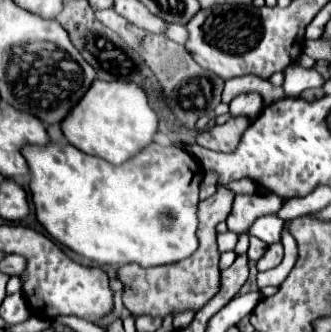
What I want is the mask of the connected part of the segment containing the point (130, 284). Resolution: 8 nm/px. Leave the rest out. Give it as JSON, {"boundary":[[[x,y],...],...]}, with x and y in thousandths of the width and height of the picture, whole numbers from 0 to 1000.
{"boundary":[[[662,554],[656,578],[601,614],[601,747],[565,783],[541,795],[505,795],[492,807],[420,807],[414,795],[384,795],[360,807],[360,843],[378,855],[372,910],[396,934],[402,952],[480,952],[505,946],[535,952],[541,940],[583,934],[601,940],[668,867],[668,813],[662,813],[662,759],[650,735],[650,681],[680,669],[698,645],[710,584],[686,566],[686,554]]]}

